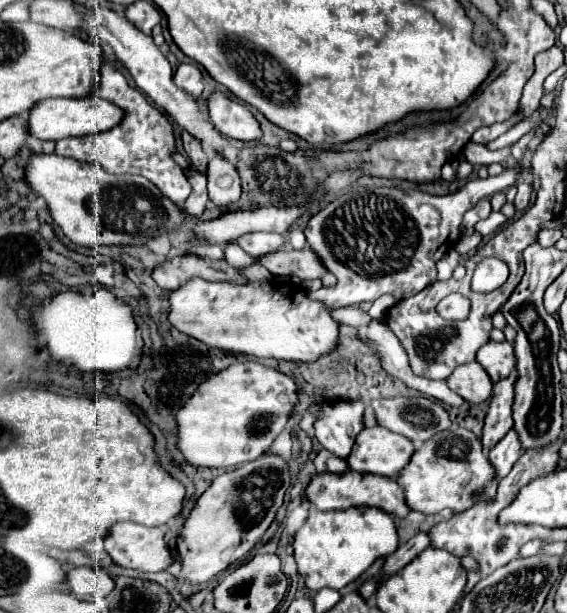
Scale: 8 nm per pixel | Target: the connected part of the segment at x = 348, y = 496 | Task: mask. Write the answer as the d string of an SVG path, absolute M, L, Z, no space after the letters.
M346 470L344 474L318 474L310 482L306 494L308 494L308 500L318 510L346 510L352 506L376 506L396 518L404 518L410 512L404 500L404 490L396 484L396 480L386 476L356 472L356 470Z

